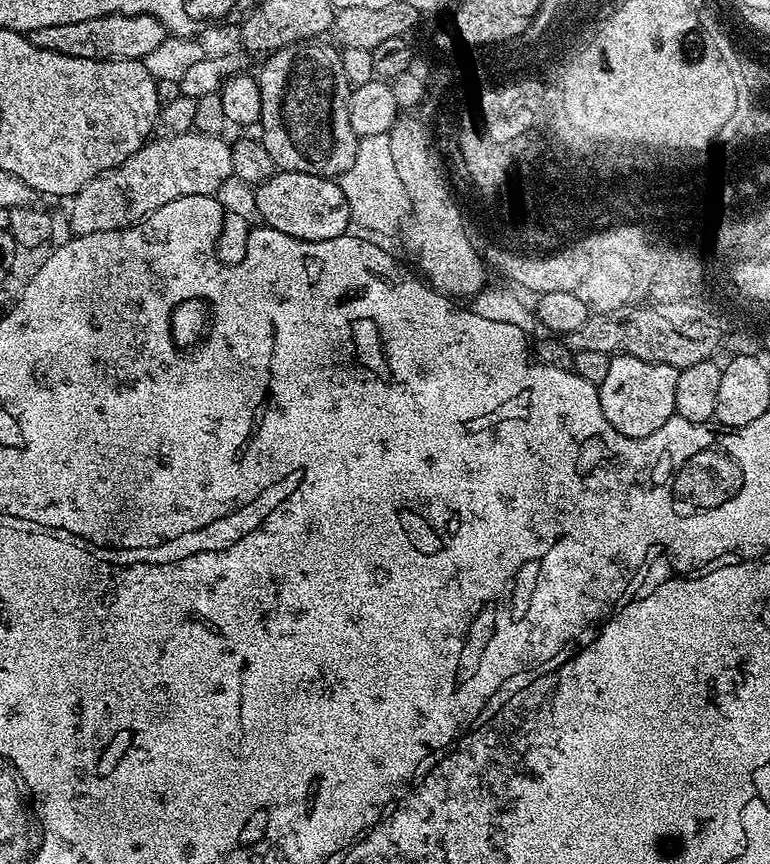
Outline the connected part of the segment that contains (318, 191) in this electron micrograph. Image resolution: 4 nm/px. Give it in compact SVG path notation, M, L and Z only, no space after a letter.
M283 170L256 188L256 213L267 227L299 240L338 238L353 223L350 202L335 179Z

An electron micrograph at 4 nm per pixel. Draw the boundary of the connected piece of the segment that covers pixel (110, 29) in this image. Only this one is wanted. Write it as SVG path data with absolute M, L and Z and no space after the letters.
M110 14L102 18L86 18L86 22L66 22L66 26L42 26L42 30L34 30L27 33L31 44L42 50L52 50L54 54L66 54L70 58L90 58L91 60L138 60L143 61L148 54L153 53L170 33L164 28L158 18L150 14L134 14L123 16L122 14Z

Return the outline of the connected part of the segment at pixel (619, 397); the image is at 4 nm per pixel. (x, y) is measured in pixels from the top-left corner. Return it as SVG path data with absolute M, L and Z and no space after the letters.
M613 355L606 378L598 385L606 422L610 422L618 434L626 434L630 438L646 438L646 434L654 434L658 426L666 426L670 417L677 415L675 390L680 371L674 366L643 361L630 355Z

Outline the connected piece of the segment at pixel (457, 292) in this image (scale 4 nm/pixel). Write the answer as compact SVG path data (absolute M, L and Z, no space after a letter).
M397 119L396 125L388 133L390 154L394 157L394 167L400 169L408 191L417 201L416 214L406 221L404 236L410 247L416 251L416 260L420 263L419 271L423 279L431 284L437 292L443 292L449 298L471 298L481 292L489 283L490 276L481 269L475 252L465 240L460 217L448 197L448 189L441 180L440 168L436 156L433 156L434 136L420 120Z

